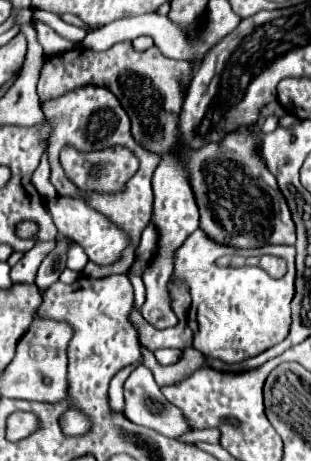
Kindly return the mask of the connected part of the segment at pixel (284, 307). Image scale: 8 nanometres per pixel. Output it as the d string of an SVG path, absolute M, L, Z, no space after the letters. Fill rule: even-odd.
M204 230L192 232L188 236L188 242L184 242L180 250L176 250L174 262L174 276L188 286L192 296L188 326L194 324L194 320L198 324L196 330L192 328L194 332L192 346L202 354L218 358L226 364L238 364L282 342L288 336L292 322L290 304L295 294L295 256L294 246L266 245L262 248L240 250L214 242ZM224 254L242 254L242 256L272 254L282 257L287 263L286 276L274 280L268 274L264 274L262 268L220 268L216 266L216 260Z

